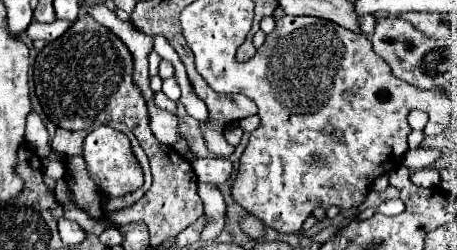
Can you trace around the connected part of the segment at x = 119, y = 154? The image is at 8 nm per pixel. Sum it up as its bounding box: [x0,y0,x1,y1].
[84,125,144,197]

